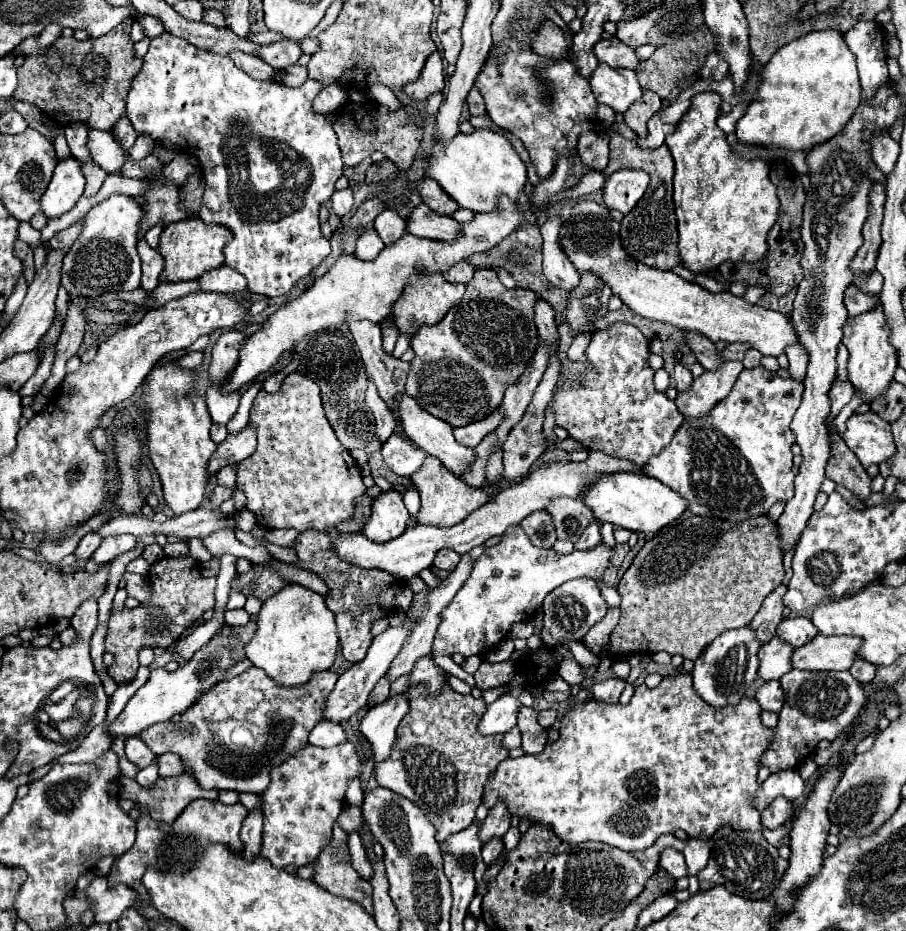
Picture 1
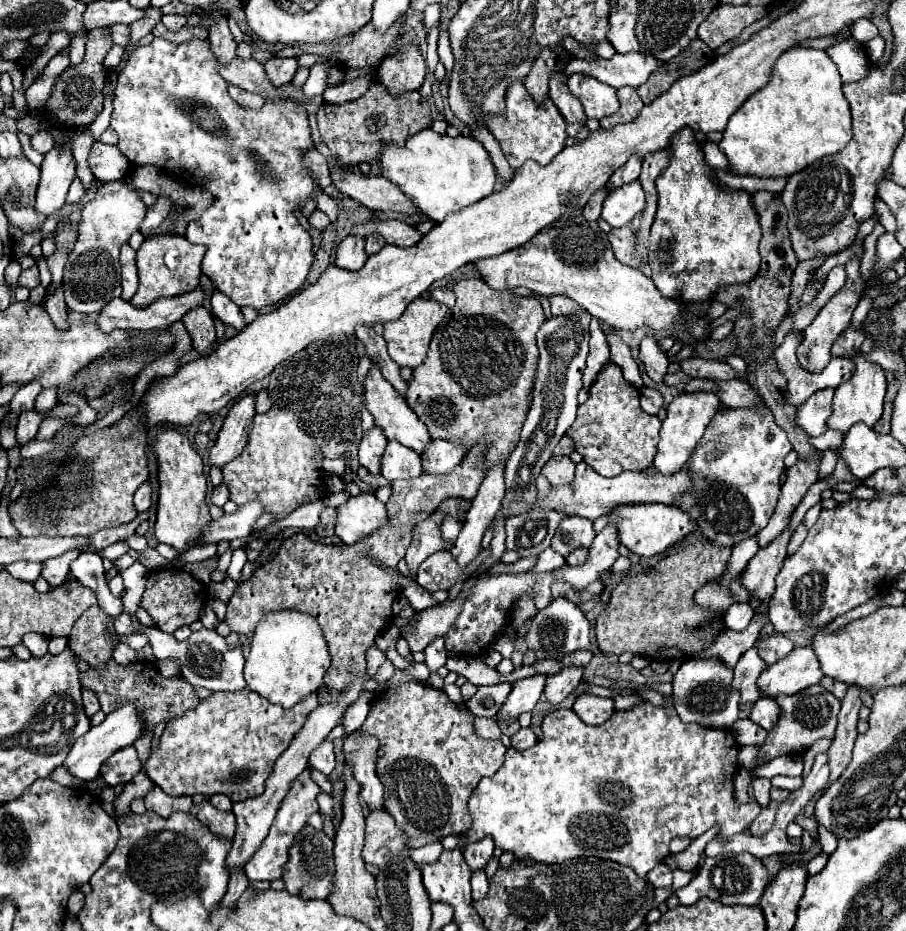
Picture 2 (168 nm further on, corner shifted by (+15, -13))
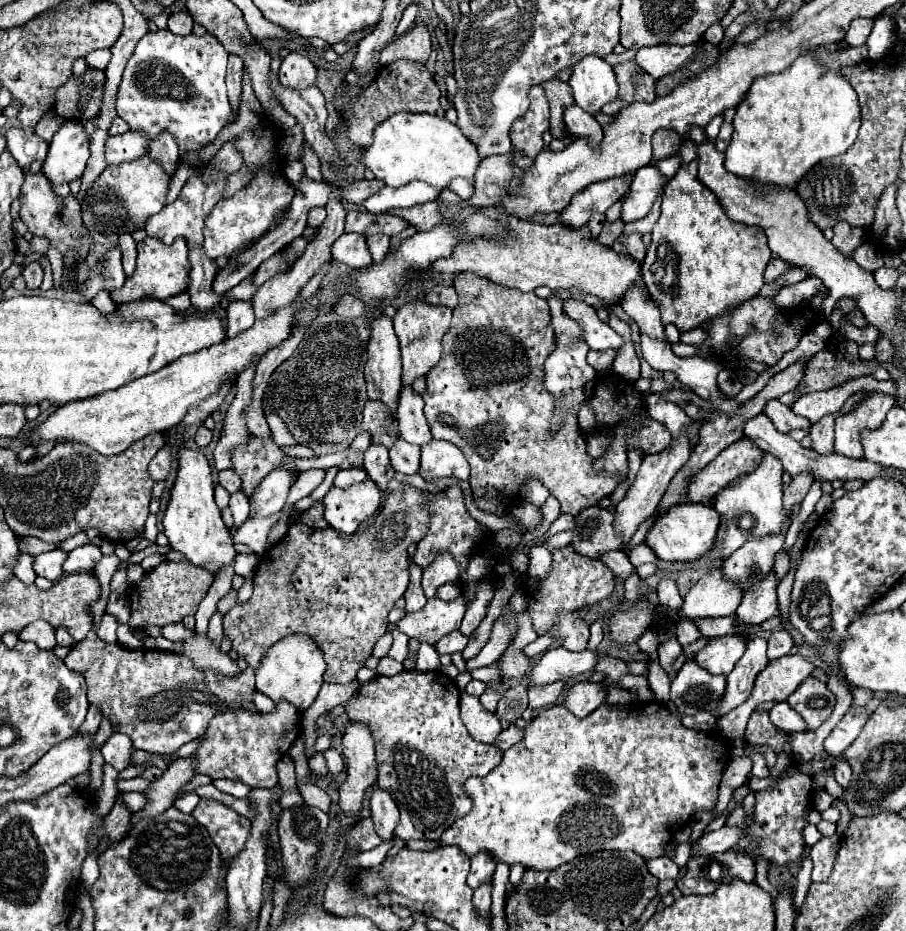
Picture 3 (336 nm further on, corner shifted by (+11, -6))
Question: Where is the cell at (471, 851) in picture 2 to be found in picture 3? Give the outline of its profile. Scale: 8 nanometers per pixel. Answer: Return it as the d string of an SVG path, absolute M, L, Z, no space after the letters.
M476 854L476 858L472 858L472 868L470 868L470 874L468 874L468 886L472 890L476 890L484 882L492 880L494 868L496 868L496 864L492 860L488 860L486 854Z

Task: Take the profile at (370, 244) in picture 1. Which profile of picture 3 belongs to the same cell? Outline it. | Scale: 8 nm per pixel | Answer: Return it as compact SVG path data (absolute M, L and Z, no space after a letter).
M342 234L332 246L332 258L348 264L350 268L366 268L372 264L372 256L362 234Z

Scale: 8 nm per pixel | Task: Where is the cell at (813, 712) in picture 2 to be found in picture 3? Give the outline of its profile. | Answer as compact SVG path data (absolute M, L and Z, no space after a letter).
M808 676L786 702L806 720L808 730L816 730L832 714L836 698L824 682Z

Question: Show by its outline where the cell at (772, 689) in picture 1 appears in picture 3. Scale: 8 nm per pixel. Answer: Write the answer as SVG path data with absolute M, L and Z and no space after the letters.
M778 702L774 704L774 708L770 710L770 720L772 724L782 730L782 732L804 732L806 730L806 722L800 718L798 712L794 712L788 702Z

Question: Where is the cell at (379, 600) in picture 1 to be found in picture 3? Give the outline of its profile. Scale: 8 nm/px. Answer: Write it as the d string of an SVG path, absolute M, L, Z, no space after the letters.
M404 484L400 492L390 492L386 496L384 508L378 512L376 520L362 532L356 532L348 538L336 534L332 528L312 530L304 524L292 524L286 536L266 550L260 558L258 572L254 578L254 594L246 604L236 604L224 616L224 634L232 642L232 650L238 652L254 670L260 666L264 654L272 644L286 638L288 634L306 634L310 636L324 654L326 672L324 682L348 684L356 680L356 672L370 658L376 640L388 630L386 616L394 608L394 602L408 588L408 546L420 542L428 532L428 494Z

